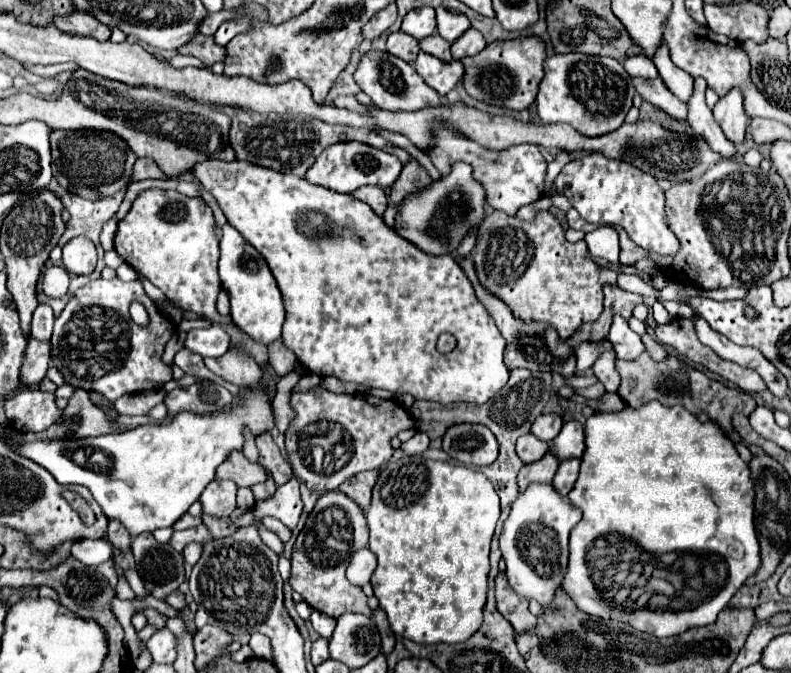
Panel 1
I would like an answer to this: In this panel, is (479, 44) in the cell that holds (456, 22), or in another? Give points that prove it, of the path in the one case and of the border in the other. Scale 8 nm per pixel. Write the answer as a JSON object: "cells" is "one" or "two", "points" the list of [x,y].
{"cells":"two","points":[[452,44],[457,39],[459,39],[459,37],[461,37],[461,35],[463,35],[463,33],[467,31],[467,29],[470,29],[472,26]]}

